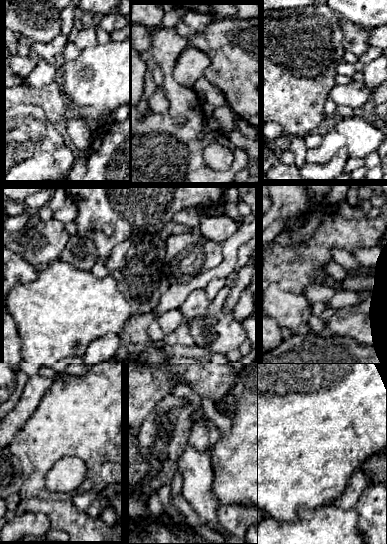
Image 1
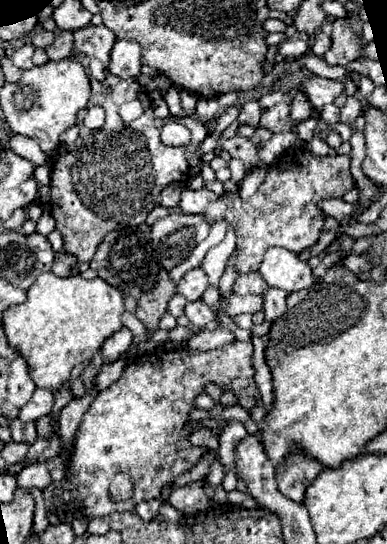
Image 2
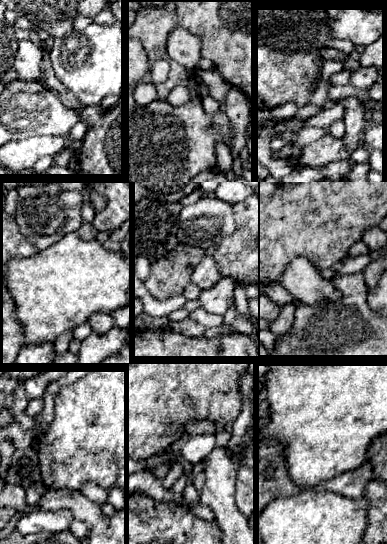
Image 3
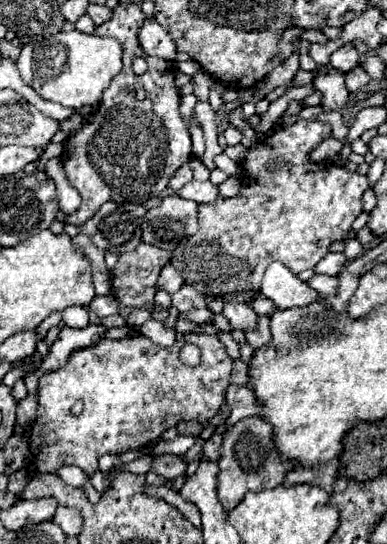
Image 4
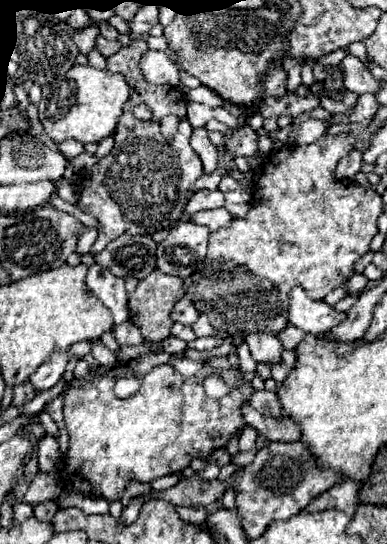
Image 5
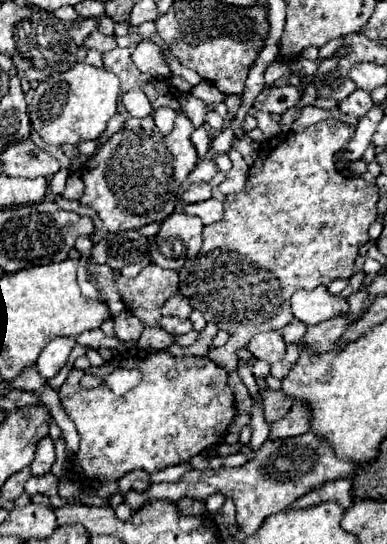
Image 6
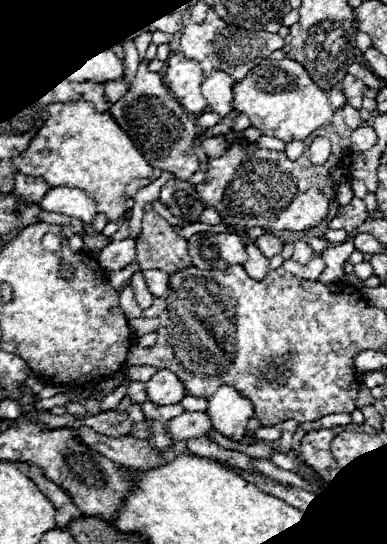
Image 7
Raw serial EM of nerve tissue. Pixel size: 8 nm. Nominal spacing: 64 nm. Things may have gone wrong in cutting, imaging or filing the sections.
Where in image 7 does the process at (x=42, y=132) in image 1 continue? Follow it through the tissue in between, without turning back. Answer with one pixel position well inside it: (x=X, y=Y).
(x=217, y=88)

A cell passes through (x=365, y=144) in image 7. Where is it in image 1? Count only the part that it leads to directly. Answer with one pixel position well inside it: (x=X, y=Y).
(x=190, y=67)

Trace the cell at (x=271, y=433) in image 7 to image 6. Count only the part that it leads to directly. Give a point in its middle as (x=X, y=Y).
(x=356, y=283)

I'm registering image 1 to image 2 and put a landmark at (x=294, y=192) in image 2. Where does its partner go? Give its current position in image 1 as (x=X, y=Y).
(x=318, y=240)

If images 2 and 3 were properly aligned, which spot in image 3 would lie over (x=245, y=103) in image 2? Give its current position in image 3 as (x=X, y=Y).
(x=295, y=125)

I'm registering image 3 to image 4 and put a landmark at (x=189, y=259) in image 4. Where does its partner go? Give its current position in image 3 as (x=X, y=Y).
(x=221, y=258)

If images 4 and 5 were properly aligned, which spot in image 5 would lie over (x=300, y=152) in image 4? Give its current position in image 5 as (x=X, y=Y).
(x=314, y=175)

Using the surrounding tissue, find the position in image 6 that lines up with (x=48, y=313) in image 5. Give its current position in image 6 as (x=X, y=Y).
(x=46, y=308)

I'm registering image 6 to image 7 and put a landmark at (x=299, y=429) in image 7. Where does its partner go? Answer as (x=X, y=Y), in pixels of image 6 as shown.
(x=371, y=250)

